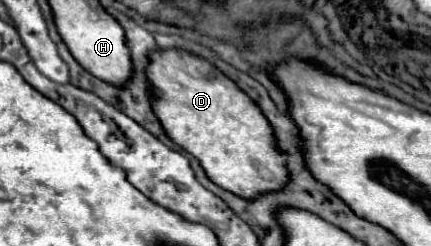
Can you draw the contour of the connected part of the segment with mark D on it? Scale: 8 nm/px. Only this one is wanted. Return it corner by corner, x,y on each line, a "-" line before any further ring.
156,51
150,57
148,79
154,85
154,111
162,121
164,131
174,143
200,161
212,183
244,197
246,201
260,197
260,193
284,189
284,181
288,181
288,165
284,165
284,153
276,149
270,121
260,111
258,103
238,89
238,85
222,75
212,63
184,51

